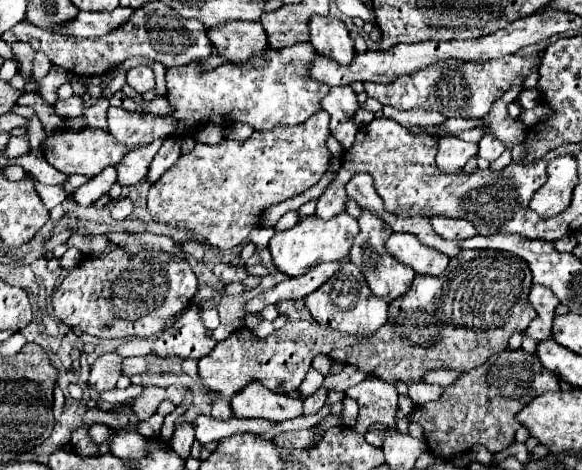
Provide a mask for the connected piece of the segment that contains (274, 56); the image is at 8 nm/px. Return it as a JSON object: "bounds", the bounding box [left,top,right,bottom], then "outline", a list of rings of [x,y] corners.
{"bounds":[108,43,330,151],"outline":[[[296,43],[292,47],[286,47],[284,51],[276,51],[270,49],[266,51],[262,57],[252,59],[252,63],[246,65],[232,65],[232,63],[224,63],[220,67],[216,67],[214,71],[202,71],[200,63],[188,63],[184,67],[174,67],[166,71],[166,83],[168,83],[168,93],[166,99],[172,105],[172,113],[166,117],[154,117],[154,115],[134,115],[126,109],[120,107],[110,107],[108,109],[108,127],[110,133],[124,145],[128,147],[128,151],[134,151],[138,147],[150,145],[156,139],[166,139],[166,137],[182,137],[182,133],[190,131],[190,129],[200,129],[202,125],[222,125],[222,127],[230,127],[234,123],[244,123],[250,125],[254,131],[270,131],[276,125],[298,125],[304,123],[308,117],[312,117],[314,113],[322,111],[320,101],[328,95],[330,87],[312,79],[310,77],[310,63],[316,59],[316,51],[312,51],[310,43]]]}

